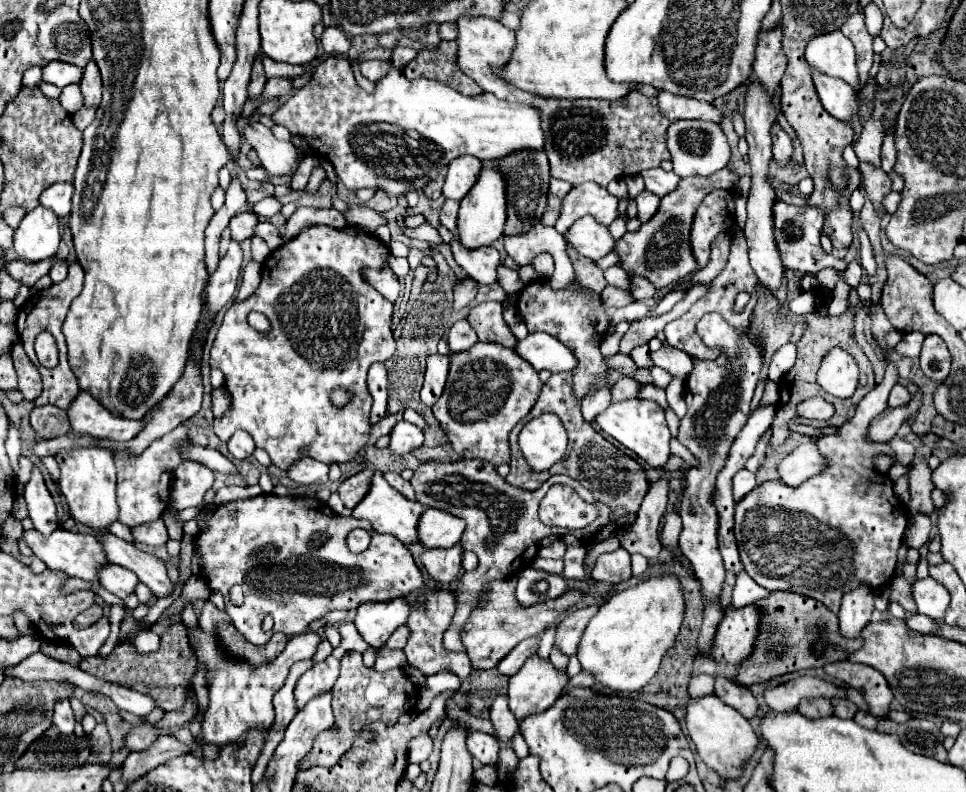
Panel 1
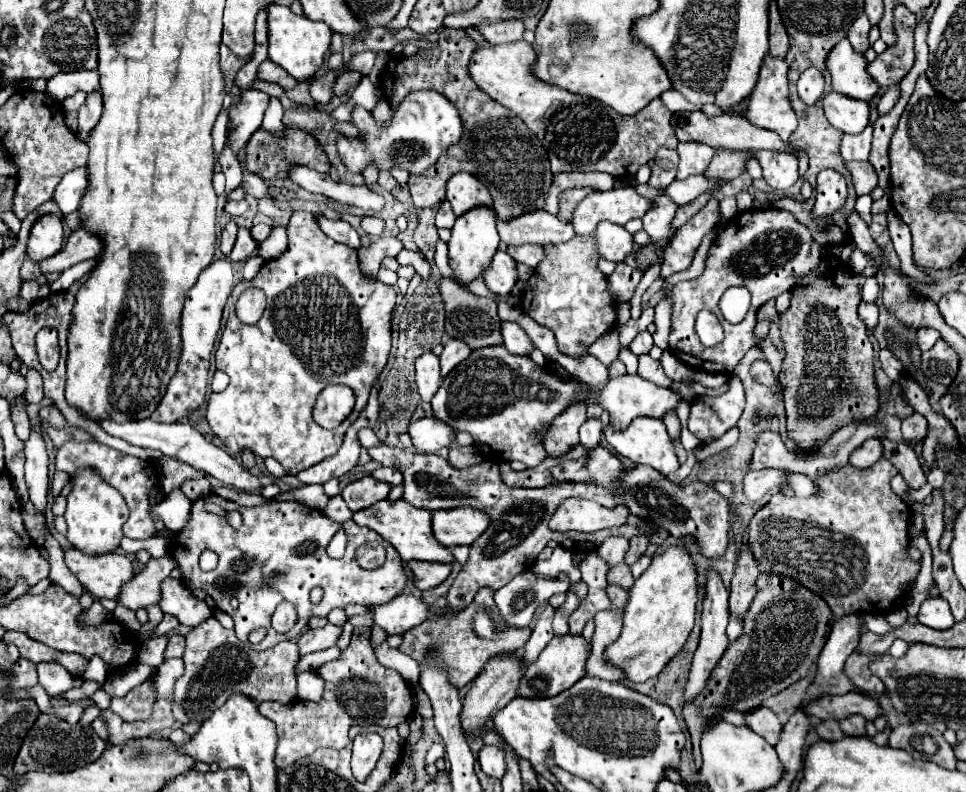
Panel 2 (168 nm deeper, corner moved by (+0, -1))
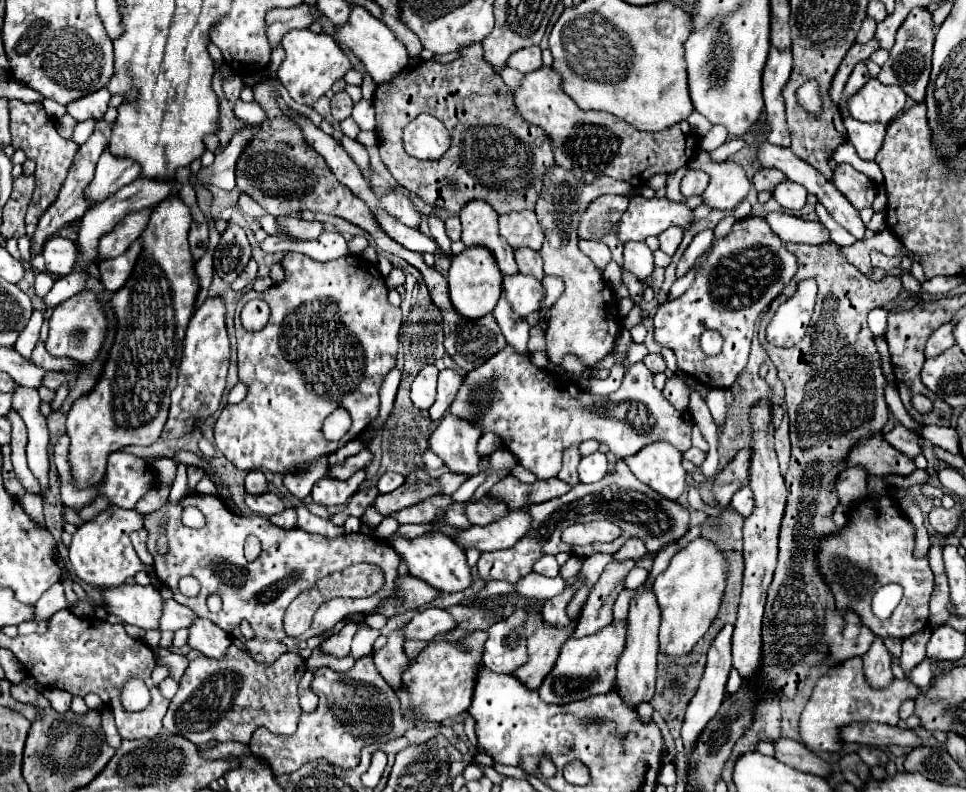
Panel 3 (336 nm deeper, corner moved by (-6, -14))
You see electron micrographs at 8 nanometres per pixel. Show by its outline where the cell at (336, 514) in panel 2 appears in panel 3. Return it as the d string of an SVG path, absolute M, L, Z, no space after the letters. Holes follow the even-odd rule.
M302 504L296 508L298 512L298 522L296 526L304 532L310 532L310 534L320 534L320 536L328 536L328 538L338 538L344 534L344 528L342 526L334 526L330 520L326 518L318 518L314 514L308 512L308 508Z

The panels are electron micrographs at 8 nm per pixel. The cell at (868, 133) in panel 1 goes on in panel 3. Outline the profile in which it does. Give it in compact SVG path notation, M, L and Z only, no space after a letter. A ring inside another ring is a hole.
M922 8L910 10L910 14L902 22L902 26L898 28L896 44L890 50L890 58L886 60L886 64L882 66L882 70L880 70L880 74L876 78L882 84L896 84L896 86L900 86L902 90L906 90L906 94L914 102L922 102L926 86L928 86L928 78L930 78L932 46L934 46L934 20L932 20L932 12L930 10L922 10Z

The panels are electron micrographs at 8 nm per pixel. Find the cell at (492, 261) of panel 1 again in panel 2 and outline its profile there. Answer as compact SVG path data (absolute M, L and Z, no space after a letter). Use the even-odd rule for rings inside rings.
M498 251L496 257L492 259L492 265L488 269L484 269L482 279L492 293L506 297L518 279L516 277L516 261L506 251Z

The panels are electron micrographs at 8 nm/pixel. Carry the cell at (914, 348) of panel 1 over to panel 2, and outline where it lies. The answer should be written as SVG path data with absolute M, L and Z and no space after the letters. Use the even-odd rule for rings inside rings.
M918 329L916 333L916 345L922 353L928 351L938 339L940 339L940 333L936 329Z

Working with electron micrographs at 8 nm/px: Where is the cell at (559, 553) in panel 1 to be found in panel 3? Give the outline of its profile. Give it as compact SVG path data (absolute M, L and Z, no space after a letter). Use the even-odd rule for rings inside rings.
M542 556L542 558L534 564L534 572L542 574L542 576L548 576L548 578L554 578L554 576L560 572L560 566L556 564L556 558L554 558L554 556Z

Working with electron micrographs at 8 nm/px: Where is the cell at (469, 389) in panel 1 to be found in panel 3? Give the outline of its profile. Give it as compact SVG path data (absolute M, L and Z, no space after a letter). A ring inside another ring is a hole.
M504 346L494 358L478 366L476 370L468 372L452 406L450 412L458 418L480 422L484 426L484 432L496 432L502 438L504 448L508 448L516 458L518 464L522 464L526 470L534 472L540 480L548 480L558 476L562 468L562 454L574 444L580 444L584 440L596 440L600 444L606 444L612 454L618 458L628 458L638 454L644 446L650 442L670 442L680 452L686 452L690 448L690 430L692 430L692 416L690 412L676 410L660 390L656 390L652 382L652 372L644 366L644 362L636 362L628 368L624 374L622 386L610 394L610 396L596 396L586 390L582 390L576 382L568 382L566 378L560 378L544 368L536 368L530 362L528 354L518 354L512 346Z

